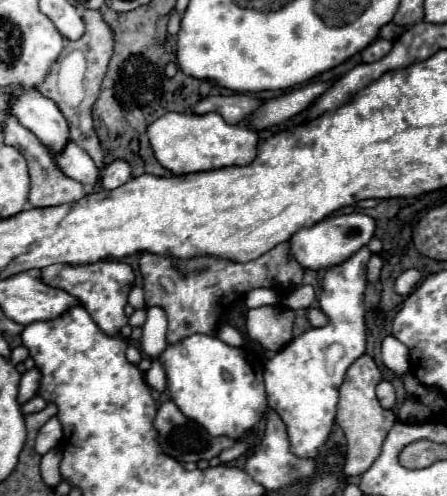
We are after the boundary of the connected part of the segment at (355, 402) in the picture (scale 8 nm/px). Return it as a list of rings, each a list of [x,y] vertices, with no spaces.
[[[360,356],[346,372],[346,378],[340,386],[340,410],[336,414],[338,426],[346,434],[346,455],[344,459],[344,474],[346,476],[358,476],[372,466],[372,462],[380,456],[386,434],[396,422],[396,416],[392,410],[384,410],[374,394],[376,384],[382,380],[382,374],[374,360],[370,356]]]

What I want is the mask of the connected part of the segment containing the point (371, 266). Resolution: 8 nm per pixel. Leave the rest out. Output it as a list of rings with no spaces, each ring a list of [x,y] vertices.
[[[372,254],[368,262],[368,280],[376,282],[380,278],[380,270],[382,270],[382,258],[378,254]]]

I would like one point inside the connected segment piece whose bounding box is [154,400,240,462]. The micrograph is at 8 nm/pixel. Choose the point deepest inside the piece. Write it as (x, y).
(181, 438)

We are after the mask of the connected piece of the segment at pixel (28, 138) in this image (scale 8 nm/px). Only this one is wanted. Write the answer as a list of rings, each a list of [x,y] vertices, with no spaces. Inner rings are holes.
[[[8,116],[6,124],[4,124],[4,144],[16,148],[26,160],[28,160],[28,168],[30,168],[30,196],[28,196],[28,202],[34,206],[34,208],[46,208],[46,206],[58,206],[58,204],[64,204],[64,202],[74,202],[74,200],[80,200],[84,198],[86,194],[86,188],[68,178],[52,160],[48,148],[30,132],[26,130],[24,126],[20,126],[20,122],[14,118],[14,116]]]

